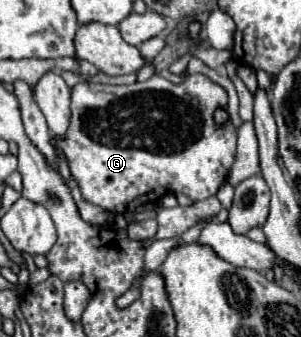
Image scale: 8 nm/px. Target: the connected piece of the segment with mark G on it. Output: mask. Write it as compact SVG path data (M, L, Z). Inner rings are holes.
M155 74L145 82L103 86L101 90L89 82L79 82L71 90L69 128L63 138L55 140L69 164L71 176L77 180L83 200L101 206L111 214L133 212L139 204L159 202L165 194L175 192L197 202L217 192L217 188L227 180L235 160L237 132L231 122L225 128L215 126L213 112L217 106L227 106L227 92L203 74L187 76L181 84L173 84Z

